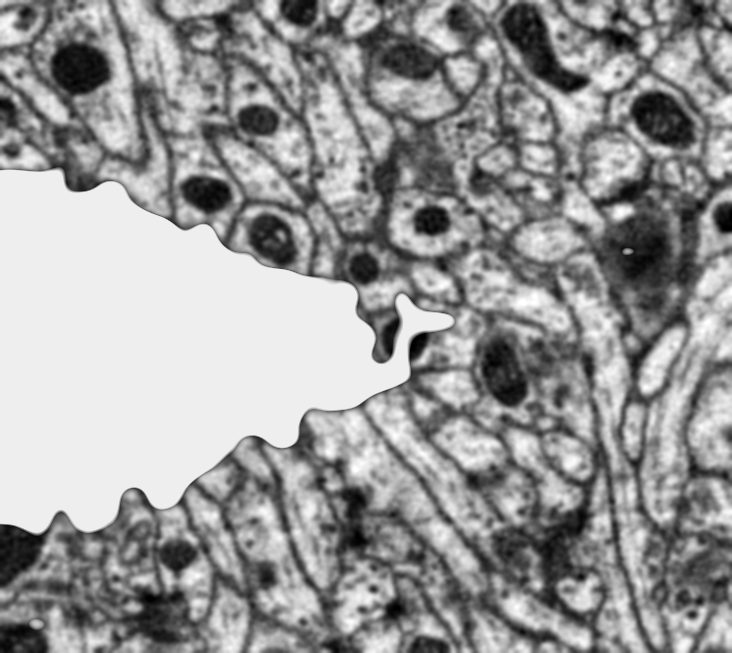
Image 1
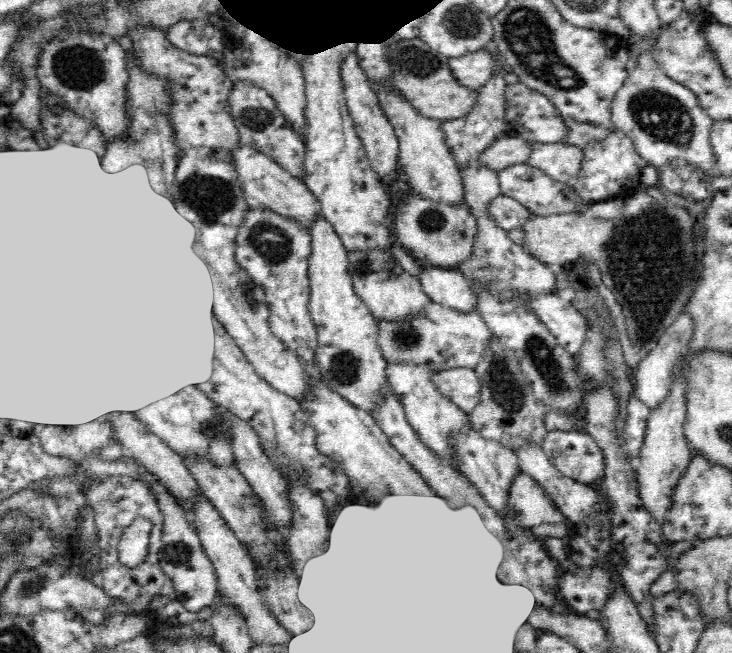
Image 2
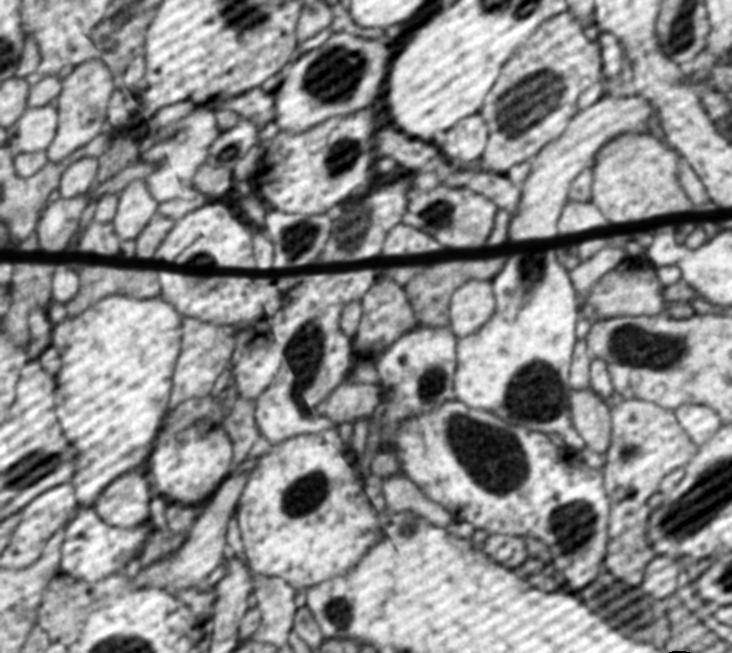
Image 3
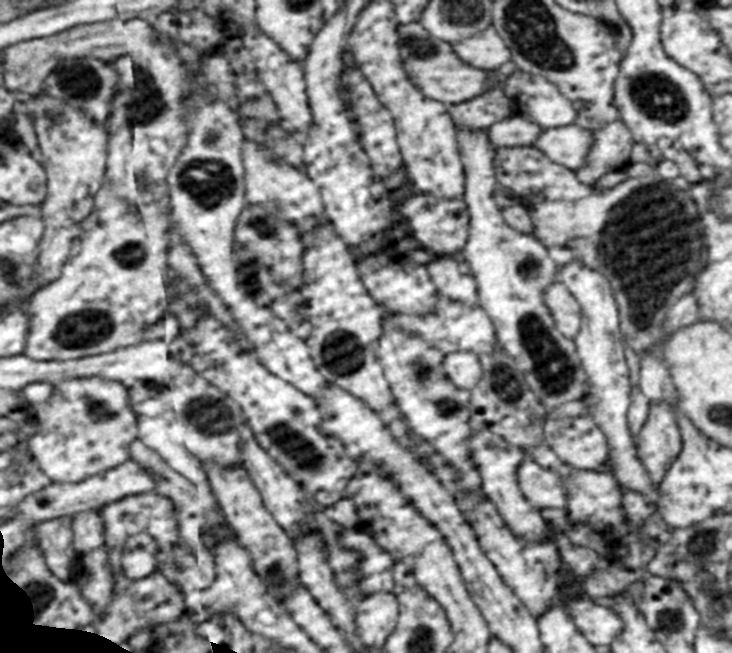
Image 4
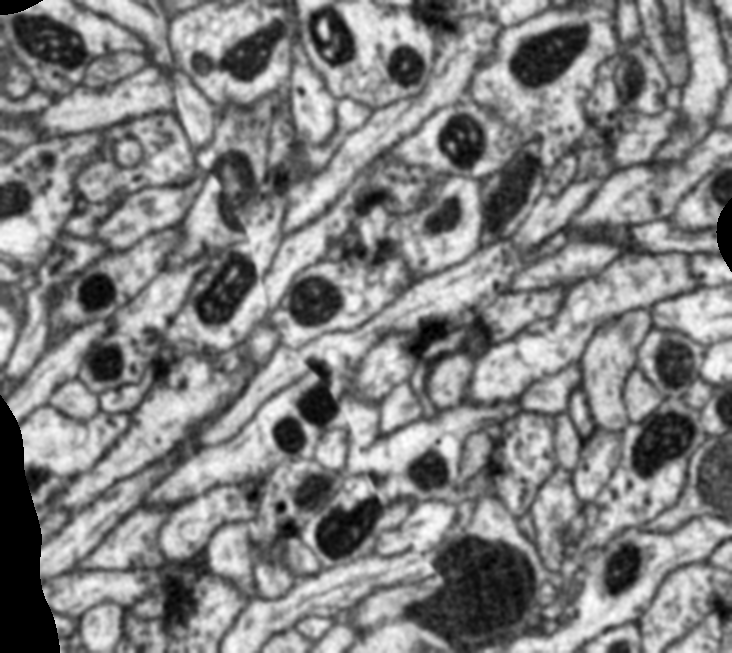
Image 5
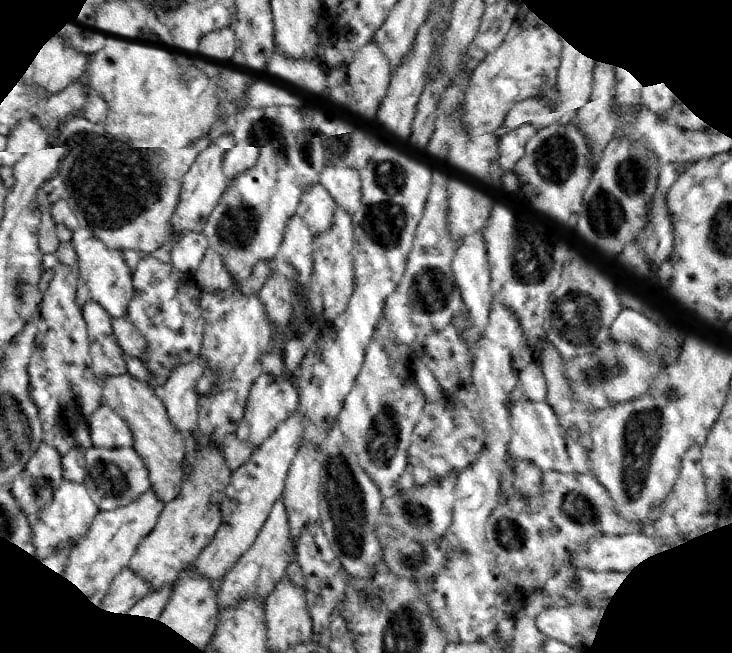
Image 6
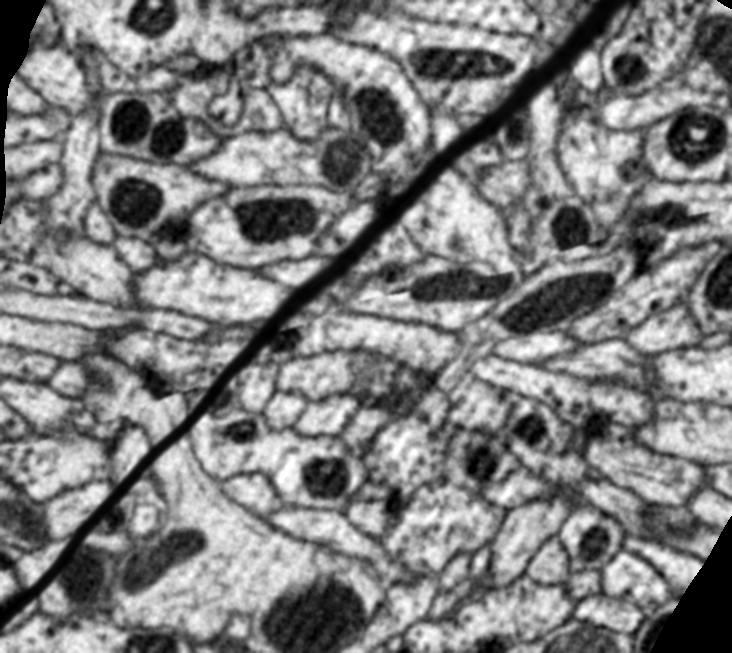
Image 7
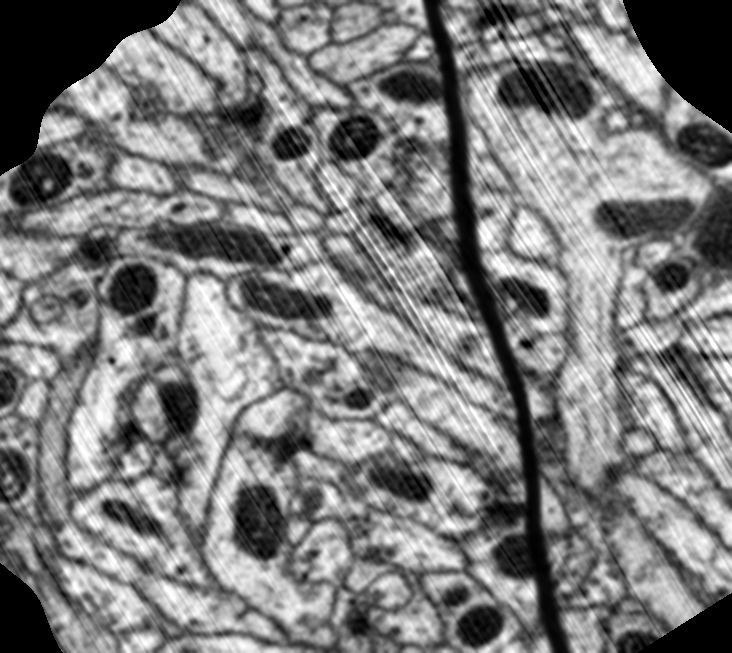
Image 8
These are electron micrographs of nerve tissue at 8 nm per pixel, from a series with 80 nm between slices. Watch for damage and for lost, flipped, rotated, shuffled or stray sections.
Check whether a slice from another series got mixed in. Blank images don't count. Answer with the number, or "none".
3

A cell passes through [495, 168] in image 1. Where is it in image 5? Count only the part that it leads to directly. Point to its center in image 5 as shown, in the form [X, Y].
[567, 445]

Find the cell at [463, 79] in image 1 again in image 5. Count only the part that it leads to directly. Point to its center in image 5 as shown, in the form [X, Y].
[640, 397]

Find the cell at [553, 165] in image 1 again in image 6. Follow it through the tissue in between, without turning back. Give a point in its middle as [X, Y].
[108, 278]

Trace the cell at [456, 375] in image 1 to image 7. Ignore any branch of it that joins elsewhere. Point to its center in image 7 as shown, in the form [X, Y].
[255, 384]

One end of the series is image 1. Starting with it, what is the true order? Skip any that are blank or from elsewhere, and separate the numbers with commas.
1, 2, 4, 5, 6, 7, 8

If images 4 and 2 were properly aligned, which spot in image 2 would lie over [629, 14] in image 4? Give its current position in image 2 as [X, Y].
[631, 30]

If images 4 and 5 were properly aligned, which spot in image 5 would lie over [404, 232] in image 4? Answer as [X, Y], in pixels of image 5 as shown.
[445, 342]

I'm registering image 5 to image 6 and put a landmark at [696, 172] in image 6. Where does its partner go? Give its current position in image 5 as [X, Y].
[8, 261]

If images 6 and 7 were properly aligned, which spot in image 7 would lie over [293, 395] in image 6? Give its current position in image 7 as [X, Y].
[464, 377]

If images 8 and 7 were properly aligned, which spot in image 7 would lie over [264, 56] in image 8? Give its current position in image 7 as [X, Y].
[603, 497]

